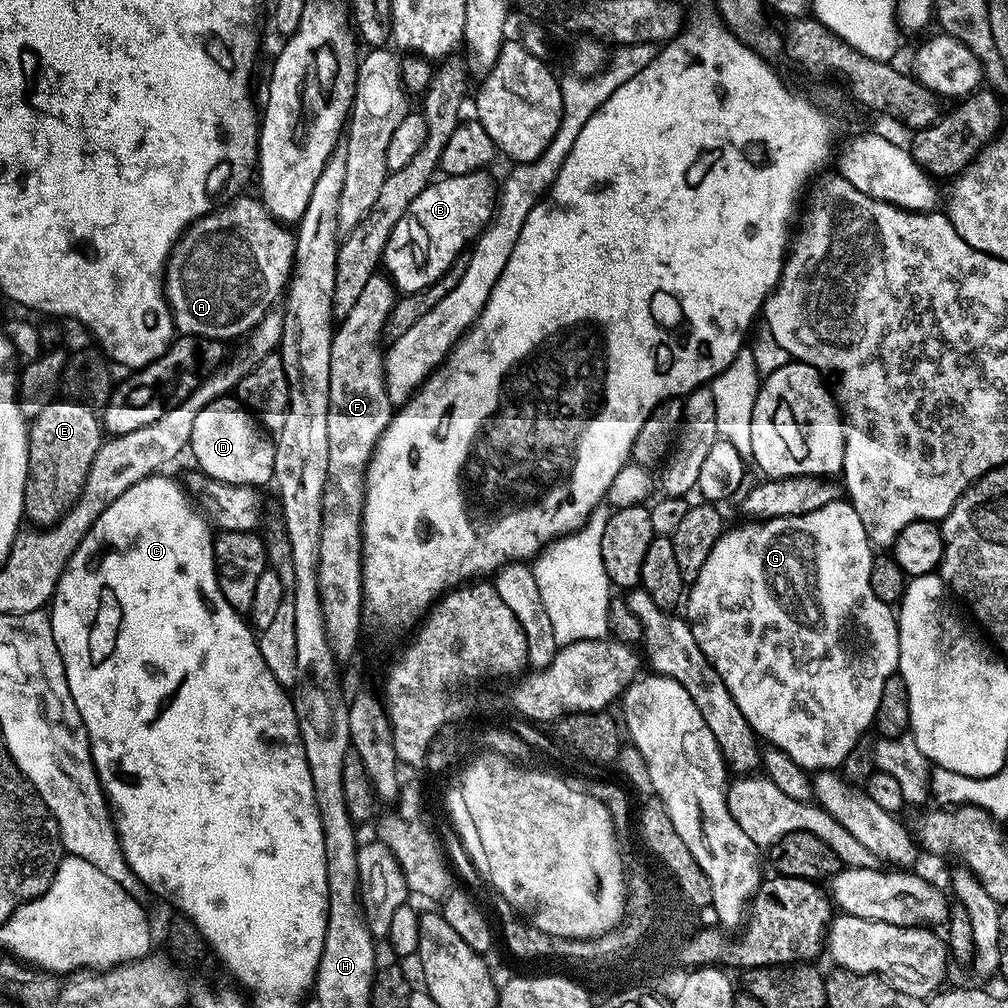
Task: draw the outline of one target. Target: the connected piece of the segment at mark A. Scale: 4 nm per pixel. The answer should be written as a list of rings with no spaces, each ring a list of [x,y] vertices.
[[[241,194],[227,202],[221,203],[213,212],[208,212],[190,225],[168,256],[168,262],[164,265],[164,296],[168,300],[168,309],[172,312],[172,323],[177,333],[186,336],[209,336],[211,340],[231,342],[235,336],[243,337],[249,333],[262,317],[273,307],[275,300],[285,295],[290,284],[290,277],[294,272],[294,257],[296,255],[296,237],[281,221],[275,220],[268,212],[264,201],[255,195]]]

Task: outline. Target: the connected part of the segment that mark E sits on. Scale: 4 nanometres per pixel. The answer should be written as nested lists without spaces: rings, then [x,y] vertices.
[[[57,398],[50,406],[46,406],[46,410],[42,410],[42,414],[31,417],[24,506],[40,506],[40,510],[32,510],[30,514],[40,512],[62,519],[82,494],[84,483],[90,474],[90,466],[101,443],[102,420],[91,404],[82,404],[71,398]]]

